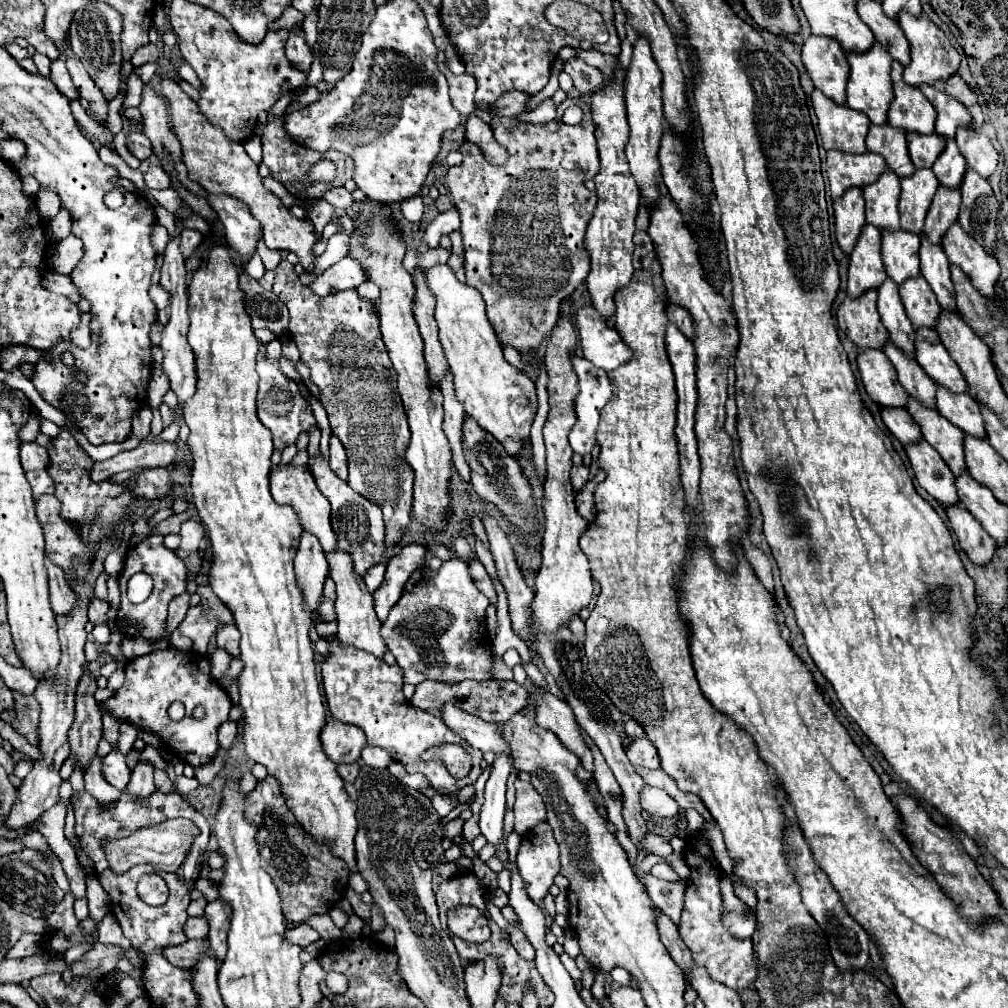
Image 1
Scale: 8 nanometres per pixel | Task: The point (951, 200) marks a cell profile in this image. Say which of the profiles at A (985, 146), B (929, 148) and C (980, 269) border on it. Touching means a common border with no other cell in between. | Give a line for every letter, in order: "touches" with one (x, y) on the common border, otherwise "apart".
A: apart
B: apart
C: touches (947, 229)

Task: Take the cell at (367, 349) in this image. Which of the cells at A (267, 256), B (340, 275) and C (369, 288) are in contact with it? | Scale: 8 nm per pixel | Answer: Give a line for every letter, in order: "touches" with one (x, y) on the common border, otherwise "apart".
A: touches (276, 266)
B: touches (331, 293)
C: touches (364, 298)

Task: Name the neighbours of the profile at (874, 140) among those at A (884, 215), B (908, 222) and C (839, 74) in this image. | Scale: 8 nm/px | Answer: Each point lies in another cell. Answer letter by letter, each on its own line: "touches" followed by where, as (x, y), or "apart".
A: touches (894, 171)
B: touches (908, 175)
C: apart

